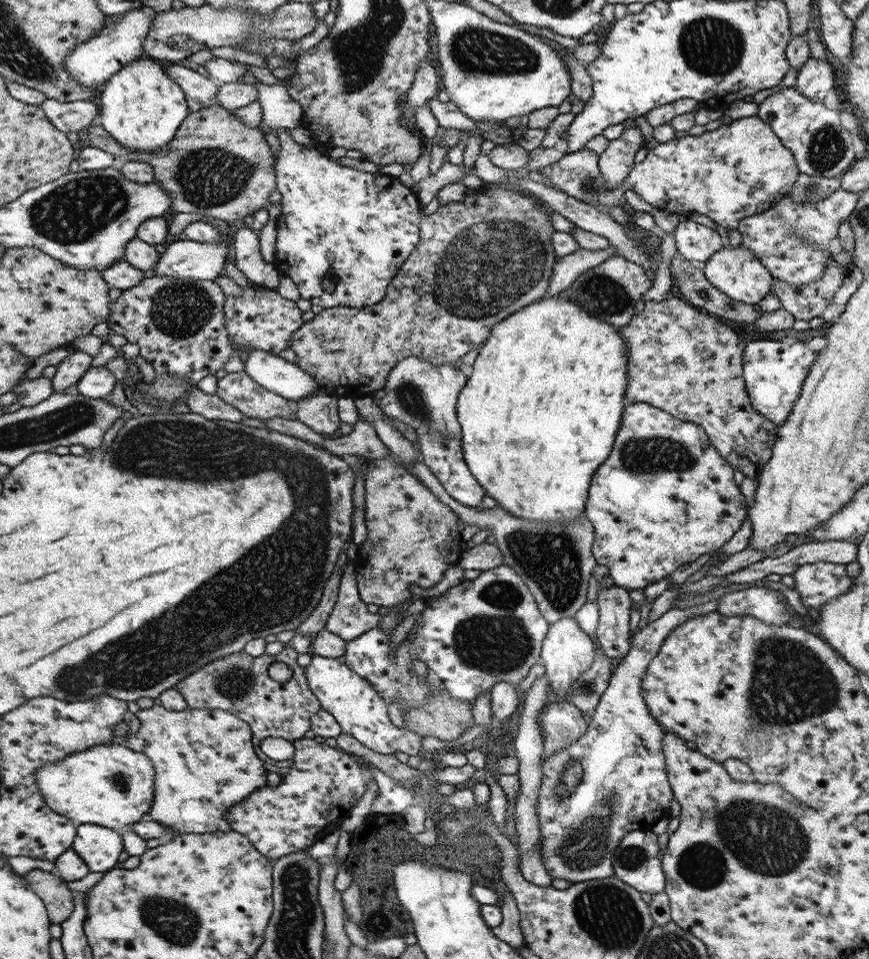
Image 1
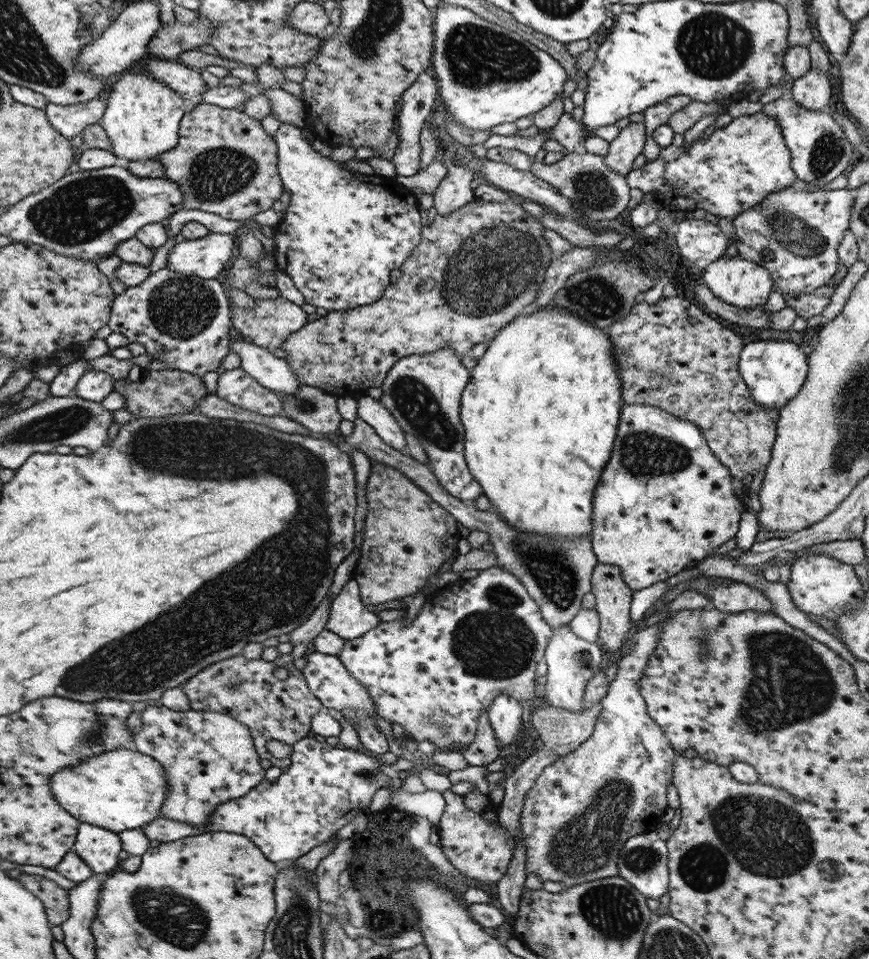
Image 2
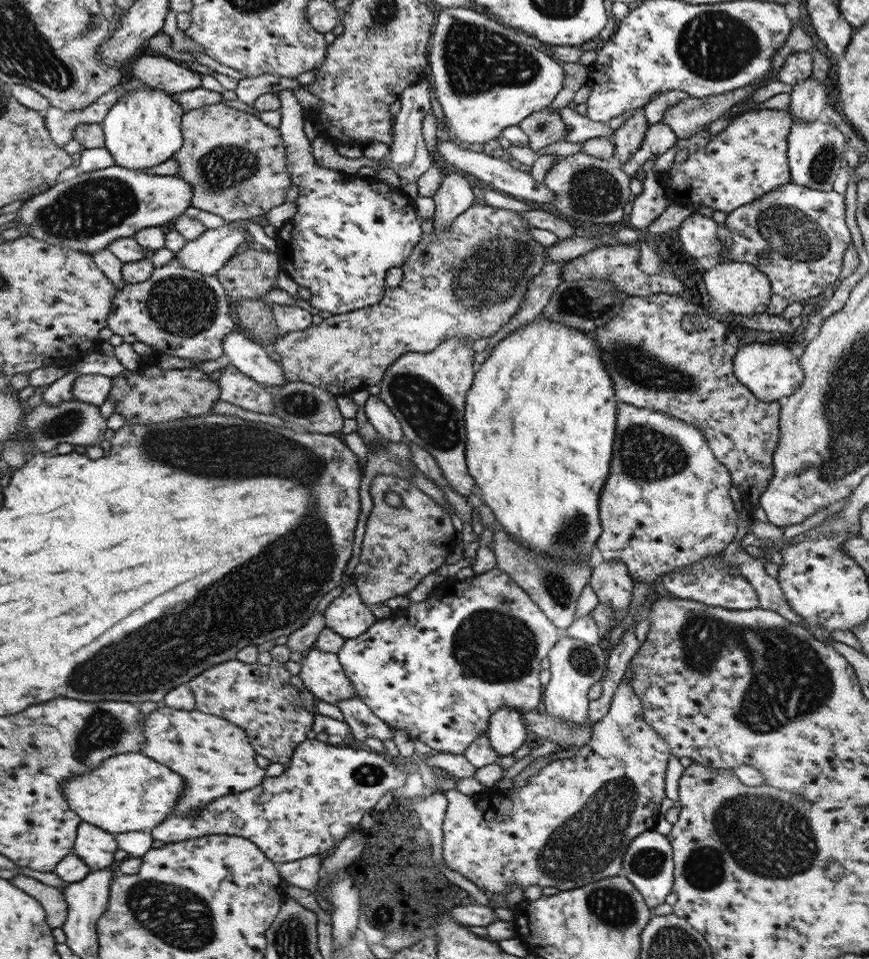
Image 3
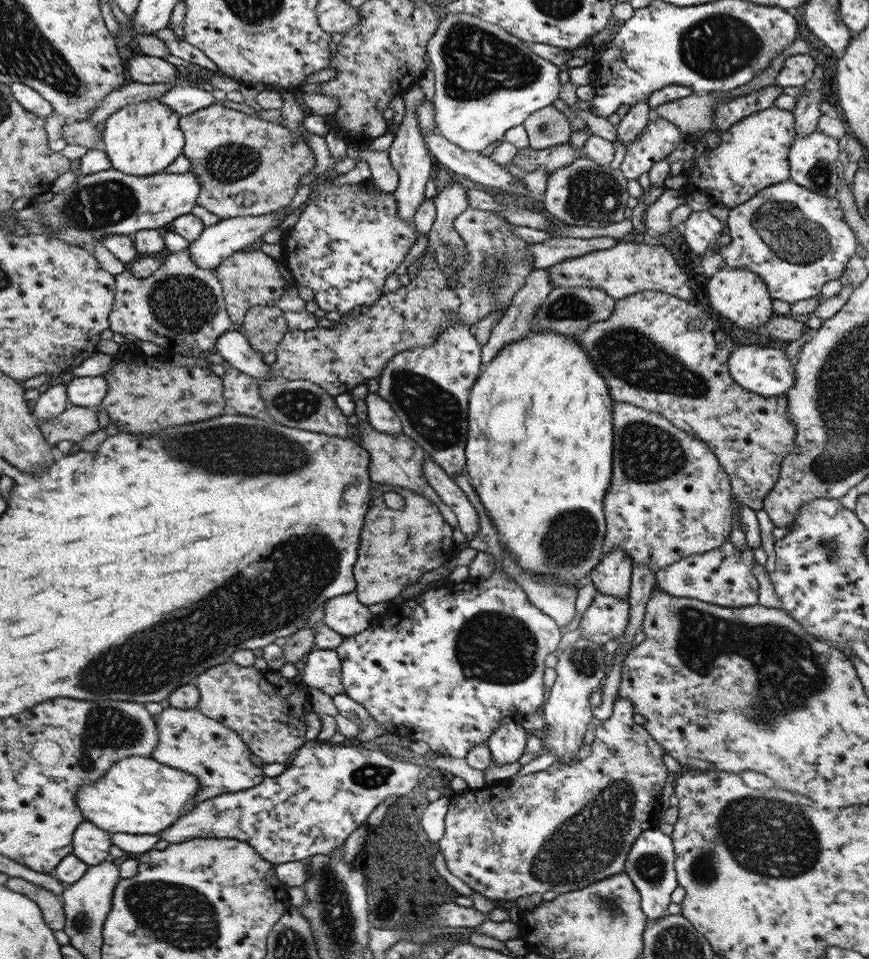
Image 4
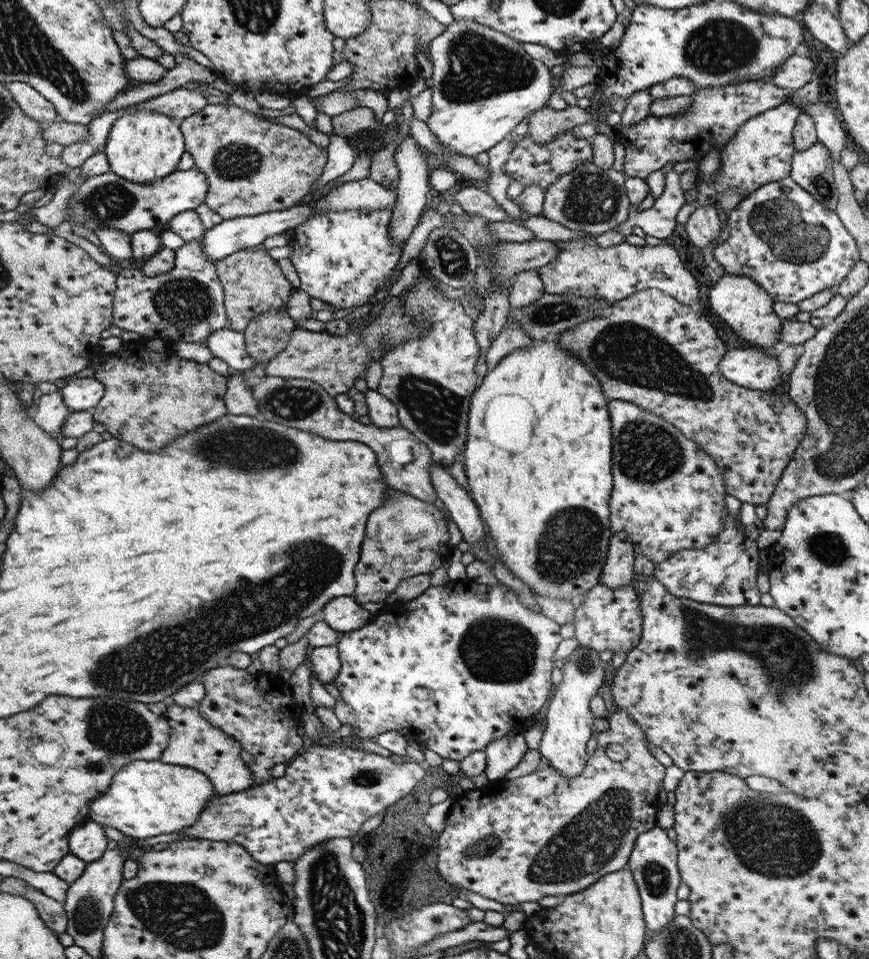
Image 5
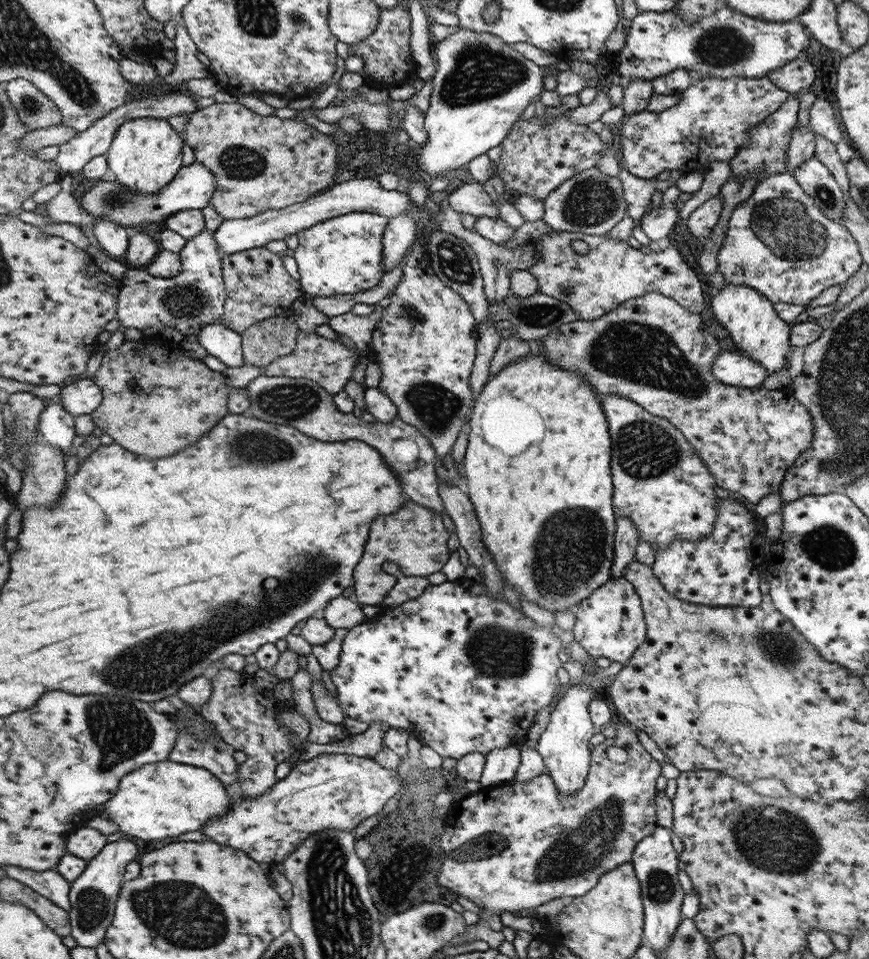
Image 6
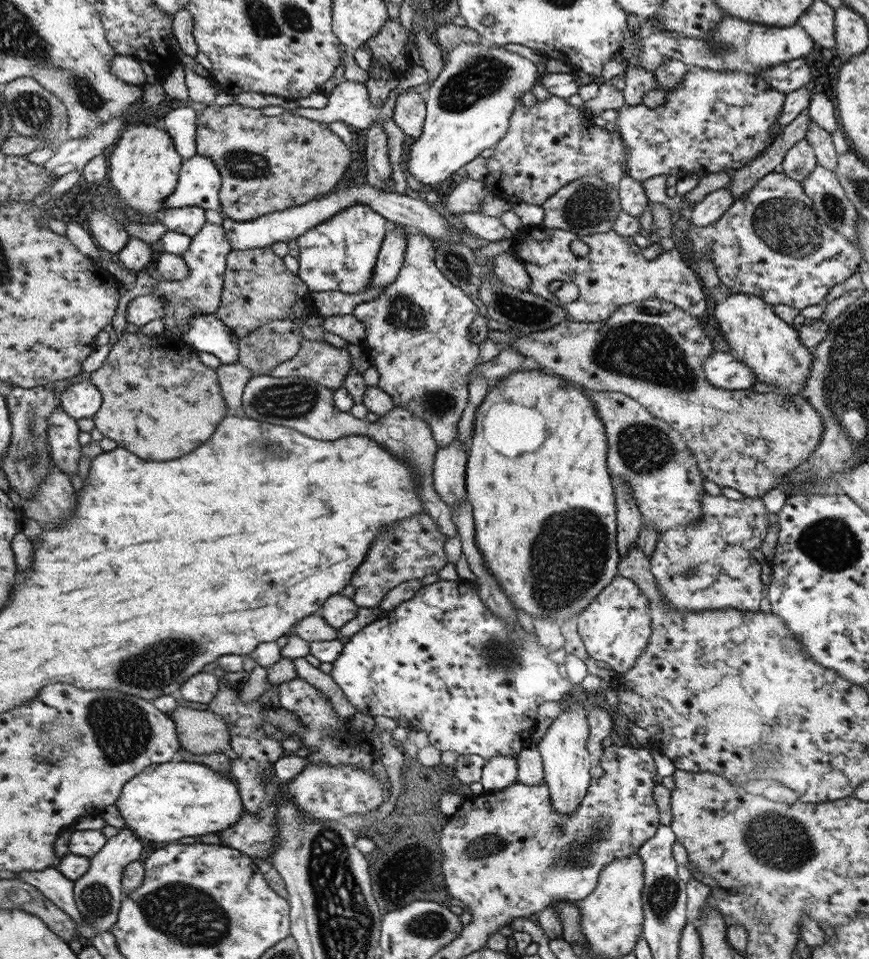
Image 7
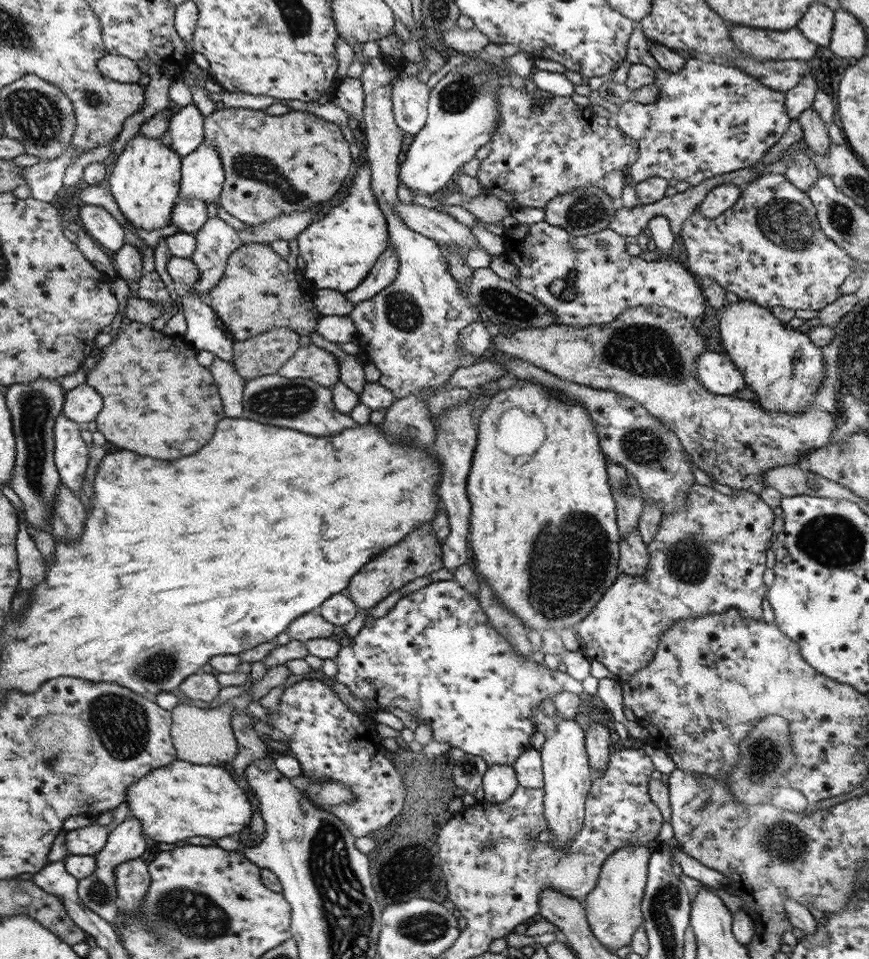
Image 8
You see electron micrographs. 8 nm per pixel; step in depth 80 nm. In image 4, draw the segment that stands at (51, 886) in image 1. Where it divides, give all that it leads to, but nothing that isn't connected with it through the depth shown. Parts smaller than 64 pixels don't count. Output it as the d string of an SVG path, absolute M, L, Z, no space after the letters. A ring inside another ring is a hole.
M8 877L5 886L35 899L43 911L43 918L52 930L66 928L66 910L62 897L58 894L54 894L44 886L36 886L34 882L28 882L24 878Z

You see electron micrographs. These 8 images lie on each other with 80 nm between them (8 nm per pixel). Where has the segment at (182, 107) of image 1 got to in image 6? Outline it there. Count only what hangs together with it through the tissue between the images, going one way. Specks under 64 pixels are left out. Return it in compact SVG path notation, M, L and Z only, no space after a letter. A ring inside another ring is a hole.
M151 117L130 119L117 128L108 151L109 176L130 191L141 194L158 193L171 185L183 168L184 139L179 131L164 119Z

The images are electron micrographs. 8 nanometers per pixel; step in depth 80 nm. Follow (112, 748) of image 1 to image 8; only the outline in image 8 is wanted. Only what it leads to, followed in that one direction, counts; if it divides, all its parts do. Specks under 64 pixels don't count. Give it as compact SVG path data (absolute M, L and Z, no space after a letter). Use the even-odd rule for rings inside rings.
M178 758L131 784L124 800L130 806L129 815L141 820L145 836L166 844L182 844L180 840L185 842L192 836L232 837L252 820L252 805L247 794L232 774L218 764L192 764Z

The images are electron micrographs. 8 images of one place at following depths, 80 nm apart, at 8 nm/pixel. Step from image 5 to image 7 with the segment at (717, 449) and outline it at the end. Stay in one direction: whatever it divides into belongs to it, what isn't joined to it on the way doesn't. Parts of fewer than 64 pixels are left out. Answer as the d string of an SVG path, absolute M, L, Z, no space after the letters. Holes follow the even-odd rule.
M653 298L652 300L636 301L630 304L621 306L620 309L615 310L606 321L601 322L569 322L565 321L556 326L552 326L548 330L540 332L533 332L527 335L522 335L518 339L511 341L502 338L502 342L507 341L511 343L511 346L515 348L520 354L523 354L527 361L531 364L536 364L541 367L546 374L557 374L568 381L574 382L584 389L590 389L593 391L608 391L608 392L621 392L628 395L630 398L636 399L638 402L643 403L645 407L656 418L663 419L664 422L670 423L679 433L682 435L684 442L690 448L692 454L696 457L696 462L699 465L699 469L702 471L705 478L712 480L720 487L727 486L728 488L734 488L738 490L745 497L760 498L763 497L766 492L772 490L772 488L779 488L783 478L788 472L797 469L799 466L803 466L808 457L818 448L823 438L824 421L822 416L817 413L817 410L802 396L789 396L782 392L773 391L770 393L756 393L750 391L750 389L740 390L724 390L723 388L716 388L712 386L711 382L708 382L706 371L703 369L706 360L714 352L712 348L712 342L710 338L702 332L702 328L698 326L698 320L696 316L688 314L686 310L682 310L675 303L666 302L659 298Z

